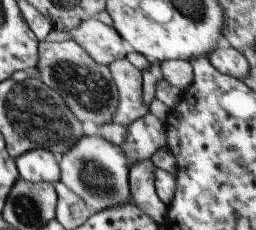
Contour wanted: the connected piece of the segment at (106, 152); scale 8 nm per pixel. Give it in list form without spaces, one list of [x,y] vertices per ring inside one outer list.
[[[83,135],[66,153],[60,155],[60,182],[82,198],[92,213],[131,203],[128,159],[118,145],[100,135]]]

